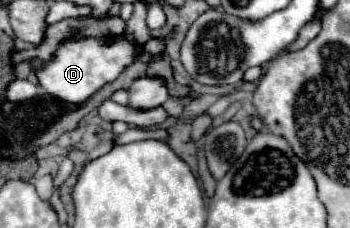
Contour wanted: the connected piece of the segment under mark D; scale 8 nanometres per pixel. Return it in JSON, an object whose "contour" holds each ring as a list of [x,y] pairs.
{"contour":[[[68,36],[60,42],[58,50],[50,56],[50,60],[36,68],[36,78],[40,86],[50,94],[70,104],[82,104],[104,84],[116,80],[124,68],[128,68],[136,60],[136,46],[126,36],[116,36],[108,42],[96,38],[74,38]]]}

